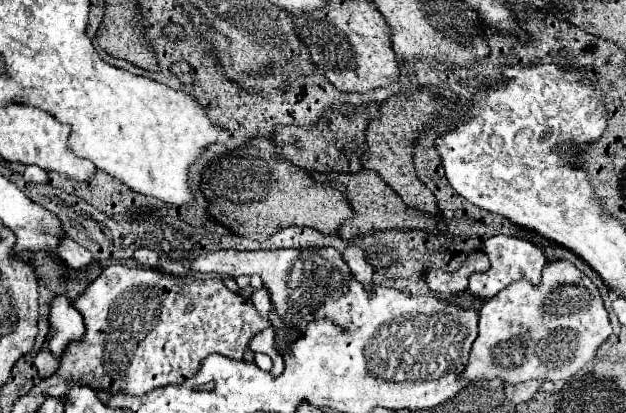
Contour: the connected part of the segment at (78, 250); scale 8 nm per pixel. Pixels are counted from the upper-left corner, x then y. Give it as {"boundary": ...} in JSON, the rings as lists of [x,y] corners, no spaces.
{"boundary":[[[69,236],[63,238],[59,250],[61,250],[61,258],[67,260],[67,266],[71,266],[73,270],[83,270],[89,264],[93,264],[91,252],[87,252],[83,246],[79,246],[77,242],[73,242]]]}

